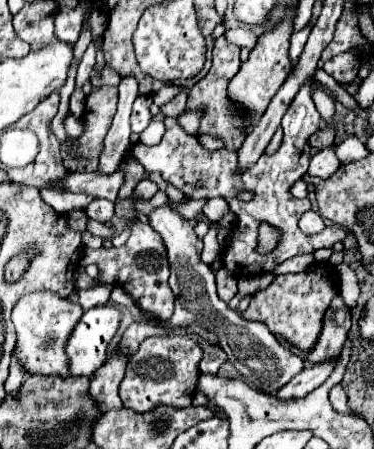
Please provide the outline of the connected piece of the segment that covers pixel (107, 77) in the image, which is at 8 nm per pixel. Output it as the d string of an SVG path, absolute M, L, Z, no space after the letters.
M105 66L100 73L93 69L90 75L93 86L95 83L97 83L97 86L100 86L100 83L103 83L104 85L113 85L117 87L120 83L120 79L120 75L113 71L113 69L109 69L107 66Z

